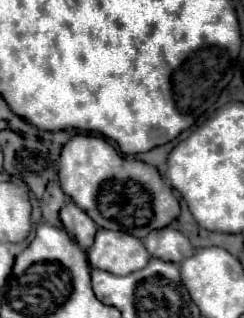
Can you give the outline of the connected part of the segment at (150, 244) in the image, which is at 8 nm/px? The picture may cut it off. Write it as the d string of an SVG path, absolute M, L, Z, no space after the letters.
M164 227L148 233L144 245L152 257L158 257L162 261L172 261L172 263L180 263L192 257L194 253L194 247L188 241L188 237L174 227Z

